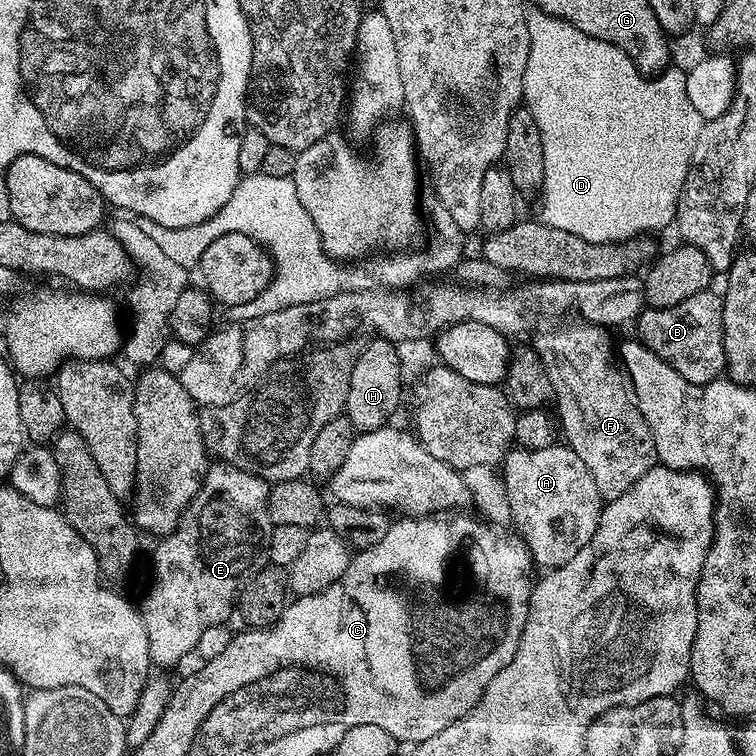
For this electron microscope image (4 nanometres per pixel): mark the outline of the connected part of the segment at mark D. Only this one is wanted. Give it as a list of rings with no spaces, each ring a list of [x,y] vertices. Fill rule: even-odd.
[[[533,7],[528,12],[528,29],[530,30],[530,54],[524,75],[523,103],[534,114],[544,143],[544,180],[540,183],[538,193],[539,219],[552,228],[566,230],[570,234],[578,234],[578,238],[595,244],[618,244],[634,236],[656,234],[659,228],[664,228],[667,224],[669,227],[676,219],[678,198],[686,182],[690,158],[694,154],[694,146],[698,142],[700,131],[704,129],[706,123],[698,114],[698,110],[690,106],[690,98],[686,98],[687,71],[681,70],[676,75],[674,67],[670,66],[665,69],[663,77],[658,74],[644,76],[621,48],[614,46],[608,40],[599,40],[582,34],[582,30],[578,30],[570,22],[563,20],[561,16],[551,16],[542,8]]]

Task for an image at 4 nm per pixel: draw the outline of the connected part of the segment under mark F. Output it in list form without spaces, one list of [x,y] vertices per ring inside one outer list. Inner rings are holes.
[[[561,323],[559,325],[561,328],[557,332],[541,331],[535,337],[537,340],[536,344],[534,343],[534,350],[538,358],[542,358],[542,366],[546,366],[546,374],[550,374],[559,431],[561,433],[564,431],[563,439],[568,447],[574,450],[574,454],[578,454],[578,458],[582,458],[586,470],[590,470],[594,478],[594,486],[598,486],[601,497],[609,501],[626,494],[626,490],[630,490],[630,486],[634,486],[634,482],[638,482],[642,474],[646,474],[658,464],[656,447],[654,438],[650,434],[650,426],[646,426],[642,414],[636,409],[636,401],[626,387],[621,373],[617,369],[617,373],[612,369],[614,344],[612,348],[612,340],[608,337],[611,335],[598,324],[575,323]]]

